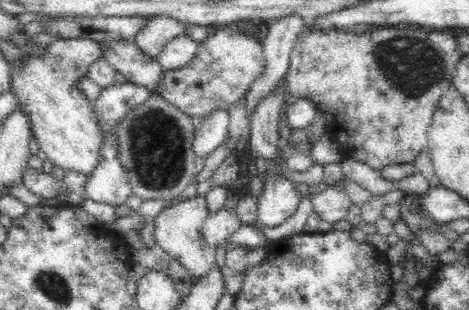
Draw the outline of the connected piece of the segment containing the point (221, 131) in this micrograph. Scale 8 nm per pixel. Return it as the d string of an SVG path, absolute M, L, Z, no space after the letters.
M215 109L211 115L207 115L195 133L193 152L196 157L208 157L220 147L228 137L227 126L229 111Z

